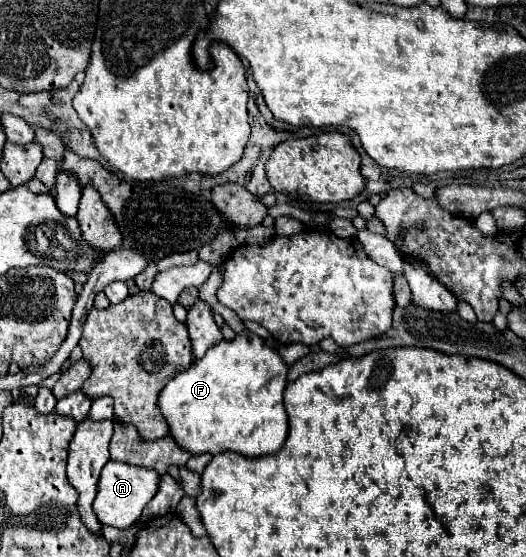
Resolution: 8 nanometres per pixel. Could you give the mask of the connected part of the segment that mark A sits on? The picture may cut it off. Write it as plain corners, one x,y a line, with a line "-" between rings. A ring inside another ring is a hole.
113,459
103,467
97,497
93,501
93,511
101,523
111,527
131,527
139,517
143,507
155,497
159,489
159,475
149,467
135,467
129,463
115,463

